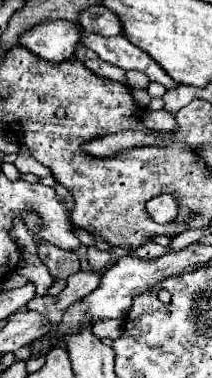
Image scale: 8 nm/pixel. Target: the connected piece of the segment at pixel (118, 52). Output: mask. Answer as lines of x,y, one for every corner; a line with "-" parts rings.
81,25
81,41
85,47
93,49
103,61
111,63
111,65
117,65
125,71
129,69
139,69
143,71
151,81
157,81
161,85
165,85
167,89
175,87
177,83
171,81
171,77
167,77
167,73
159,67
159,63
155,63
145,51
141,51
139,47
131,45
127,41
127,37
123,35
117,35
117,37
101,37
101,35
95,35
95,33
89,33
85,31

